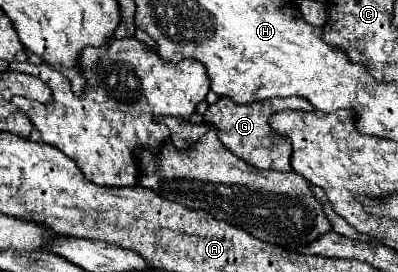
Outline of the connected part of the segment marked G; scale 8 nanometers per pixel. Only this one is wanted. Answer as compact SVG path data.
M221 97L217 103L209 105L203 119L215 125L219 141L239 159L251 163L257 169L267 171L291 171L289 163L289 139L283 135L277 135L271 125L269 117L279 111L313 111L311 103L303 97L287 97L287 99L265 99L255 101L251 105L235 105L231 99Z

